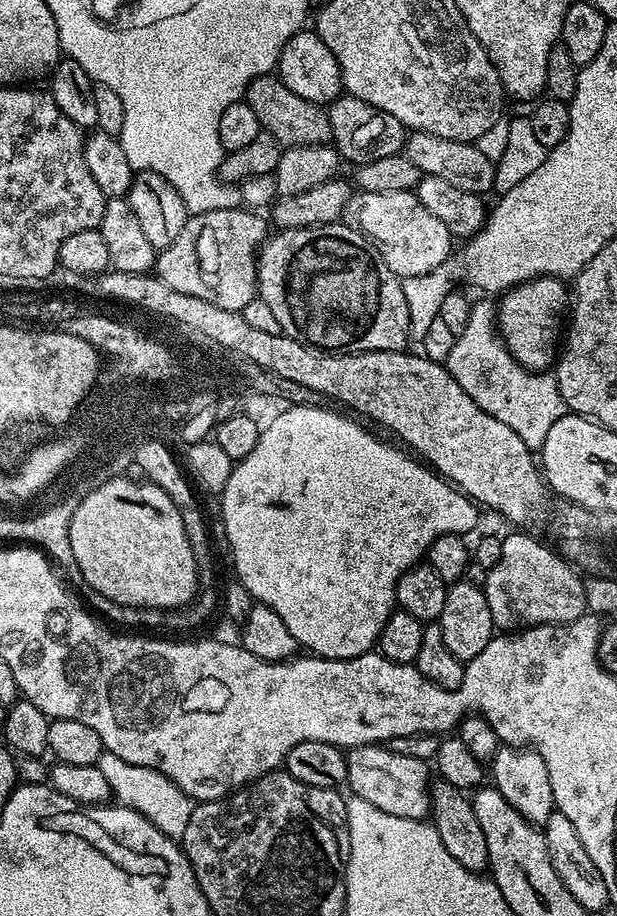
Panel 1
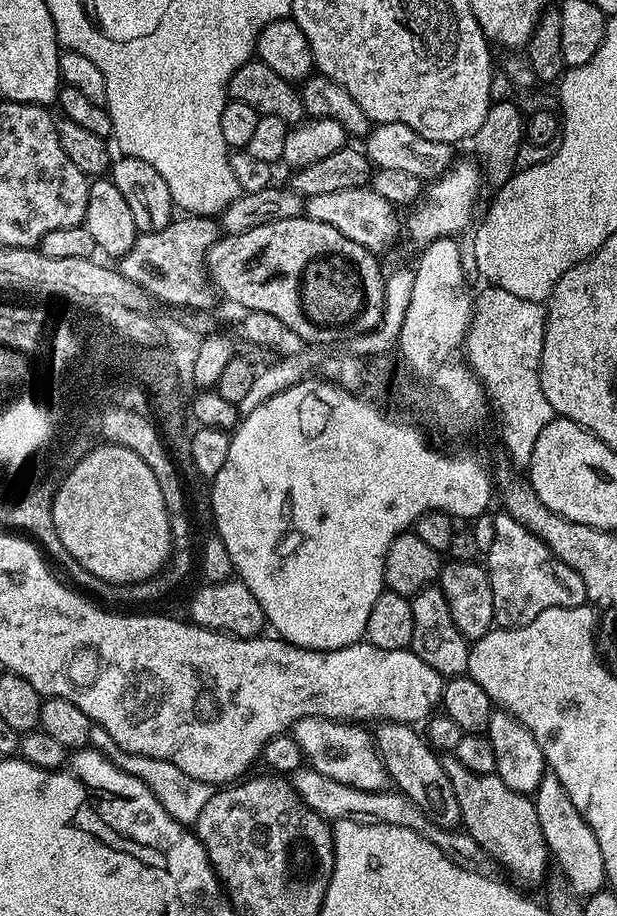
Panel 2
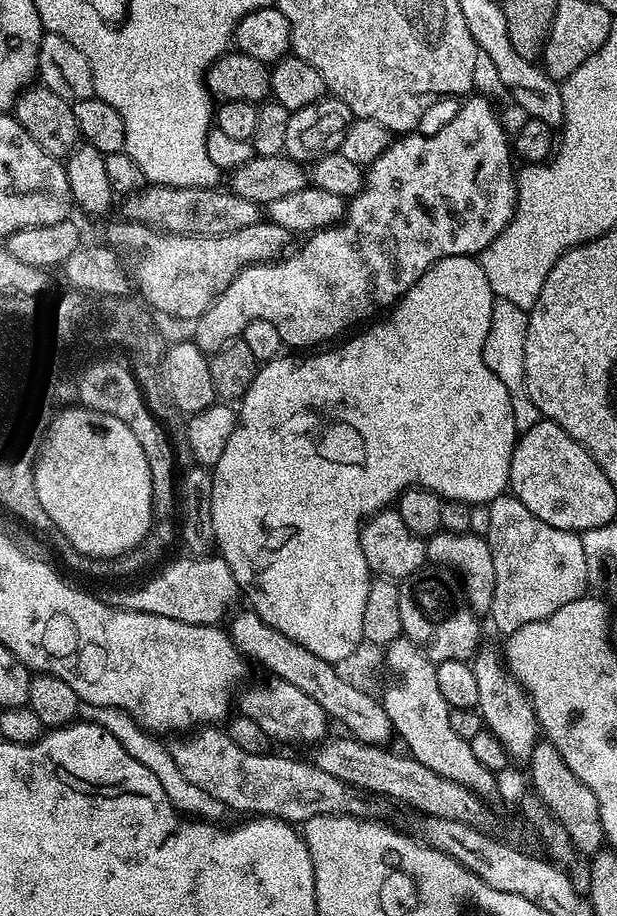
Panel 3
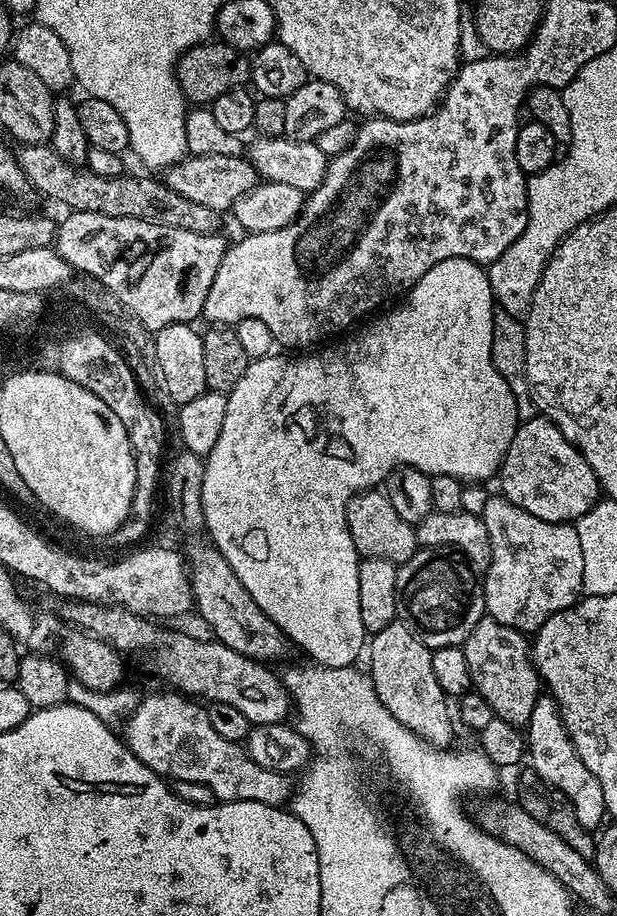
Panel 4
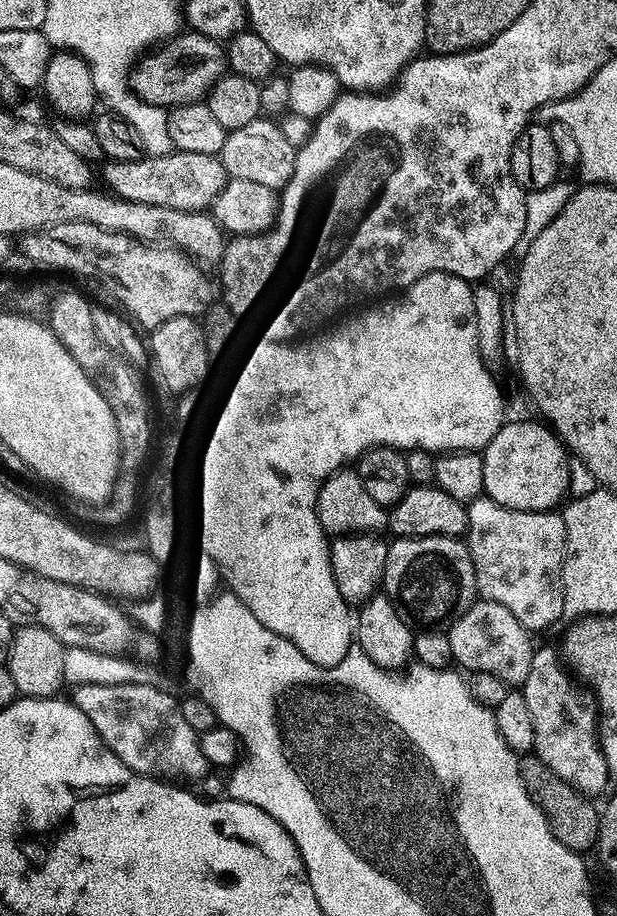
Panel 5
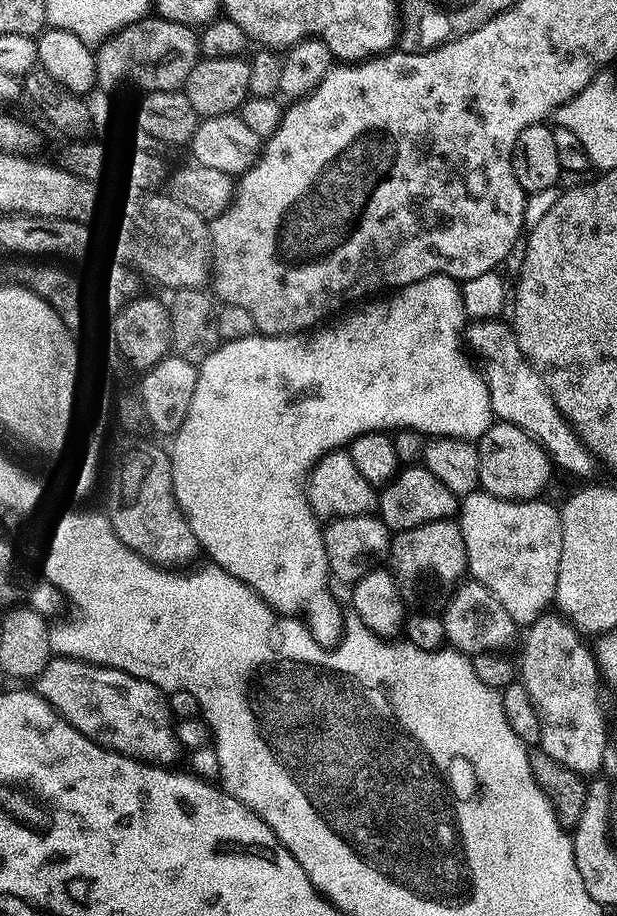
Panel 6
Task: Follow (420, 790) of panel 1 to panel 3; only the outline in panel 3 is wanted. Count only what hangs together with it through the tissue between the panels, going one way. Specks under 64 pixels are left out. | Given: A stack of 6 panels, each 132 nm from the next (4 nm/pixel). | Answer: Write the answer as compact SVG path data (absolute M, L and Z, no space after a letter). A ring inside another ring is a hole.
M264 678L261 684L253 686L249 692L241 691L238 696L239 715L258 722L268 735L269 741L281 740L284 744L312 744L316 746L329 735L330 717L310 694L298 690L298 686L290 686L290 682L275 678Z

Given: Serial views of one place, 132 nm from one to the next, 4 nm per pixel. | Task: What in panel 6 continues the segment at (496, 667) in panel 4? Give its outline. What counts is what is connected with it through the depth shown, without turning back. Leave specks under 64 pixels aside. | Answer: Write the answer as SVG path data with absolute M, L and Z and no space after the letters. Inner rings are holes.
M471 578L452 589L444 606L444 635L447 643L457 652L495 652L508 646L504 644L510 643L512 635L518 632L518 625L512 621L510 614L506 614L506 610L502 610L502 602L498 602L498 598L494 598L486 586Z

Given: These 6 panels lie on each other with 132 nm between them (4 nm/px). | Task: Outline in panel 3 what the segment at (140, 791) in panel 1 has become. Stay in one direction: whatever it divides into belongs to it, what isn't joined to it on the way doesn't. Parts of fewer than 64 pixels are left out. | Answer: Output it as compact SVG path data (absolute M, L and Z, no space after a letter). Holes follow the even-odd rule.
M84 704L81 707L79 719L102 726L102 730L106 730L106 734L114 734L114 739L122 745L122 750L126 750L126 754L130 754L130 758L142 762L142 766L146 766L146 770L150 770L150 774L154 774L154 778L158 778L158 782L162 782L162 790L166 790L166 798L170 798L170 802L176 807L177 812L185 817L205 822L212 822L217 819L215 816L218 805L212 796L206 794L206 790L198 790L198 786L194 786L194 782L190 782L186 778L186 774L182 774L182 770L178 770L178 765L174 763L174 758L165 741L162 742L160 740L163 739L145 732L144 729L136 725L135 718L127 716L125 712L117 708Z

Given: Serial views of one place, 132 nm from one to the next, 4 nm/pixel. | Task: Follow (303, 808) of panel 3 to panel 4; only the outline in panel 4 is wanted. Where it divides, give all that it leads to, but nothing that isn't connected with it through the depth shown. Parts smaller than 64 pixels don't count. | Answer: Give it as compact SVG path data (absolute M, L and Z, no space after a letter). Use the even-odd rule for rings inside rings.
M175 690L164 691L168 692L156 692L153 696L145 695L141 699L140 705L132 711L132 715L127 717L125 724L128 725L125 726L124 732L122 731L128 748L147 768L172 782L181 780L187 784L201 784L217 801L226 804L230 802L262 802L280 806L289 799L289 777L285 773L266 770L262 766L258 766L258 762L254 762L237 741L221 738L214 730L214 726L210 726L207 707L201 706L195 699Z

